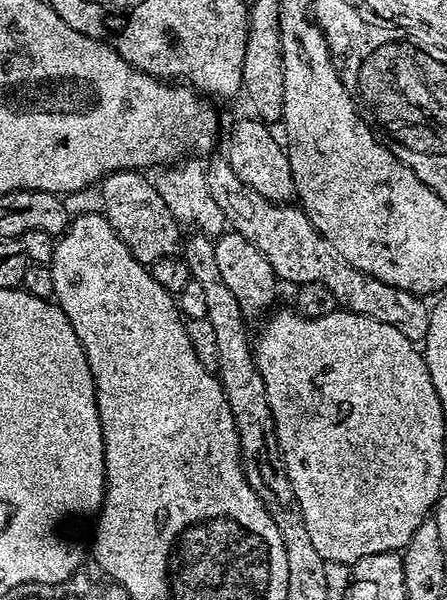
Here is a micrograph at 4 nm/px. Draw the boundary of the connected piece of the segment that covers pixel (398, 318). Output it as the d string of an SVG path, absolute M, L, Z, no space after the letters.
M227 161L221 163L209 163L205 172L207 185L211 185L211 197L219 204L219 209L223 209L223 217L226 224L232 230L243 233L263 257L267 257L267 262L271 264L271 269L277 274L278 280L290 279L293 285L306 283L307 281L319 281L319 285L327 285L331 293L335 293L338 304L346 311L354 311L356 315L366 315L375 317L375 321L383 321L387 325L395 325L403 337L407 337L412 343L420 344L427 337L429 328L428 306L424 307L422 300L418 296L407 293L398 287L387 285L343 261L339 254L339 249L331 245L311 225L311 221L305 216L300 206L289 203L272 203L267 201L267 197L259 197L231 169Z

